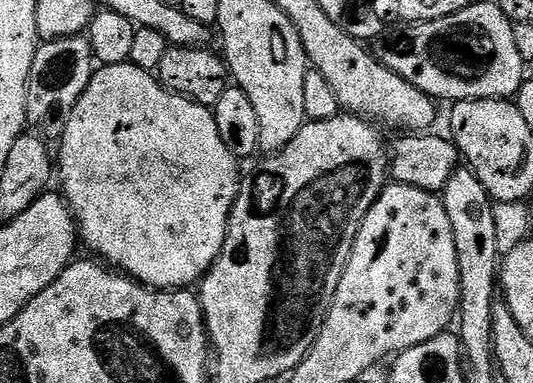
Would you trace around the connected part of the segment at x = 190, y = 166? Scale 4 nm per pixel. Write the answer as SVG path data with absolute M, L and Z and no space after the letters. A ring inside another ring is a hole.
M110 64L106 70L93 71L89 84L82 91L82 96L78 98L73 112L65 123L64 135L59 139L58 147L58 184L60 180L62 195L76 218L79 239L83 247L85 244L93 252L89 252L93 257L107 262L125 276L131 276L133 280L157 290L184 290L203 280L222 250L228 215L232 212L242 179L242 172L236 169L237 157L232 156L226 142L222 142L222 134L218 134L215 111L209 105L179 96L178 93L164 87L151 71L142 70L137 64Z

